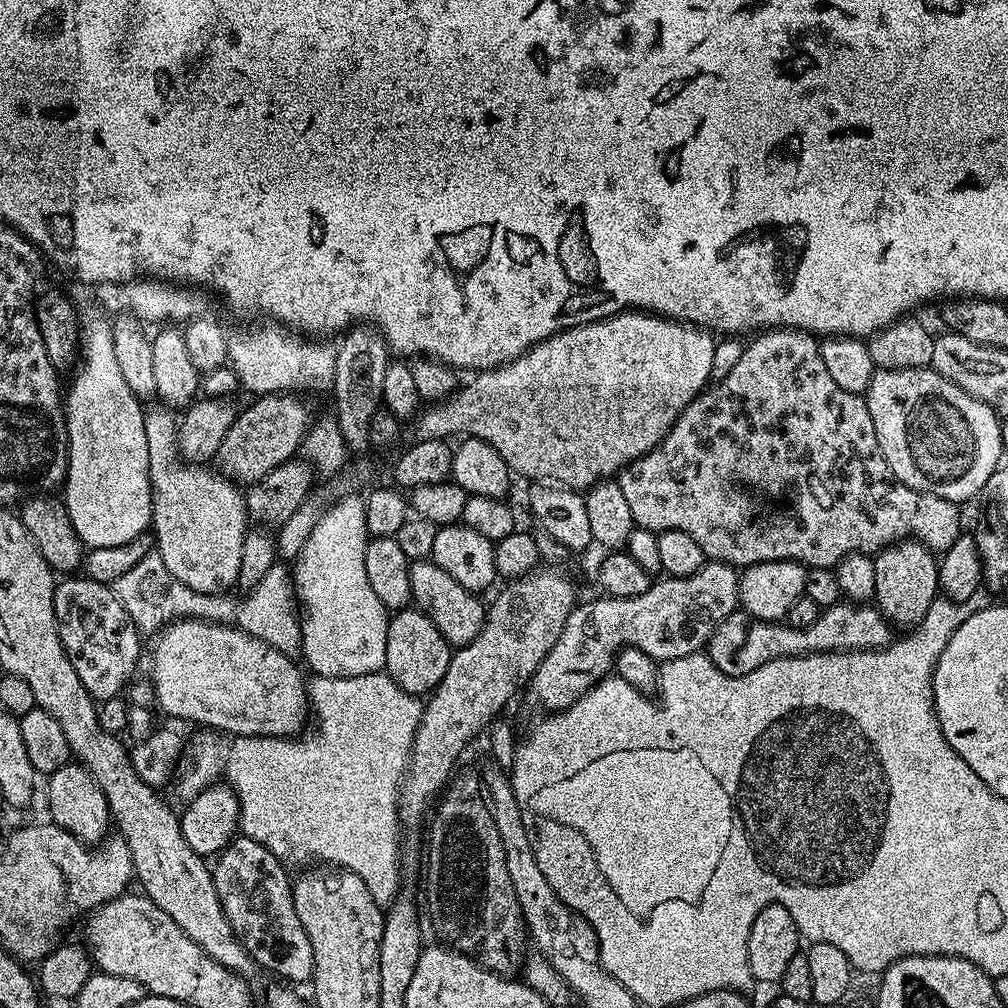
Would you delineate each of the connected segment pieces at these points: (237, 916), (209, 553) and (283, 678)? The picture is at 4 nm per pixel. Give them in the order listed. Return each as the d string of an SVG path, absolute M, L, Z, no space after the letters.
M240 834L232 843L215 857L212 868L212 882L216 894L222 904L222 910L234 930L234 934L242 942L242 946L252 955L253 961L280 976L285 976L293 985L311 981L314 970L314 954L310 950L310 938L306 938L306 930L302 930L302 922L298 922L298 910L294 910L292 897L293 881L288 880L289 869L285 861L279 860L273 852L266 850L249 836Z
M157 407L157 412L151 410L144 413L144 429L146 430L146 446L150 454L150 482L152 483L152 522L151 531L154 533L154 548L159 552L162 562L166 562L166 570L170 570L170 574L174 574L174 578L178 578L178 582L182 582L186 586L190 586L190 590L198 590L206 594L221 594L229 591L228 587L233 587L238 578L238 566L242 566L242 542L250 531L250 519L247 512L247 502L245 493L231 479L225 478L219 471L213 470L211 467L201 466L198 464L190 464L183 458L178 458L178 416L175 411L169 410L167 407Z
M177 620L175 624L169 624L163 629L155 640L150 683L155 703L160 703L166 715L177 716L180 720L193 720L196 724L202 724L198 726L220 734L232 732L233 737L295 738L305 731L310 720L308 685L306 676L300 673L301 665L293 657L280 653L274 646L252 637L243 629L224 622Z

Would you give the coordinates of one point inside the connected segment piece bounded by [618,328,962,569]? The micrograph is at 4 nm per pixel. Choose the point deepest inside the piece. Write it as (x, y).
(774, 462)

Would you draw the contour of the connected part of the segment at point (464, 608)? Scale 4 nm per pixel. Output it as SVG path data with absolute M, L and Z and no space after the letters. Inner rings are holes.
M431 559L413 560L409 563L410 570L410 590L412 591L412 604L419 611L426 614L426 618L430 618L430 622L434 622L434 626L438 626L438 634L442 634L442 638L446 638L446 642L453 646L463 646L474 642L474 638L478 638L478 634L482 630L486 619L486 604L477 593L467 592L462 586L458 586L458 582L454 582L454 578L450 578L450 574L446 574L446 570L442 570Z

